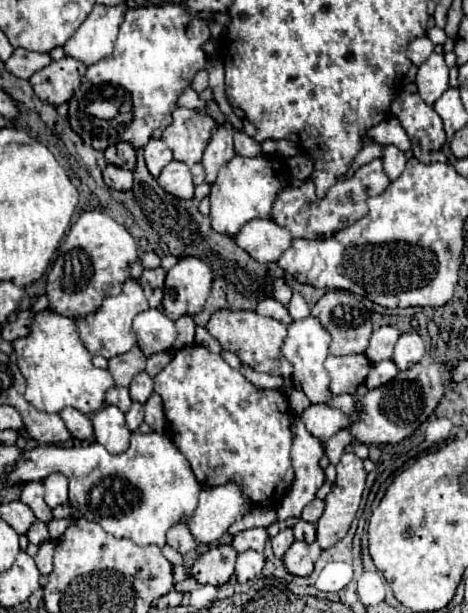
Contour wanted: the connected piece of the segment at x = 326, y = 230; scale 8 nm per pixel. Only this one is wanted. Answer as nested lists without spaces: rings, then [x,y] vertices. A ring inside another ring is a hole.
[[[374,159],[366,165],[362,165],[350,179],[334,183],[322,199],[316,195],[316,187],[314,187],[312,179],[306,179],[300,187],[286,185],[274,199],[270,219],[274,223],[278,223],[280,227],[288,229],[294,239],[332,237],[334,233],[338,233],[338,231],[354,225],[358,219],[362,219],[368,213],[366,199],[384,193],[388,185],[390,185],[390,179],[382,169],[382,159]]]

